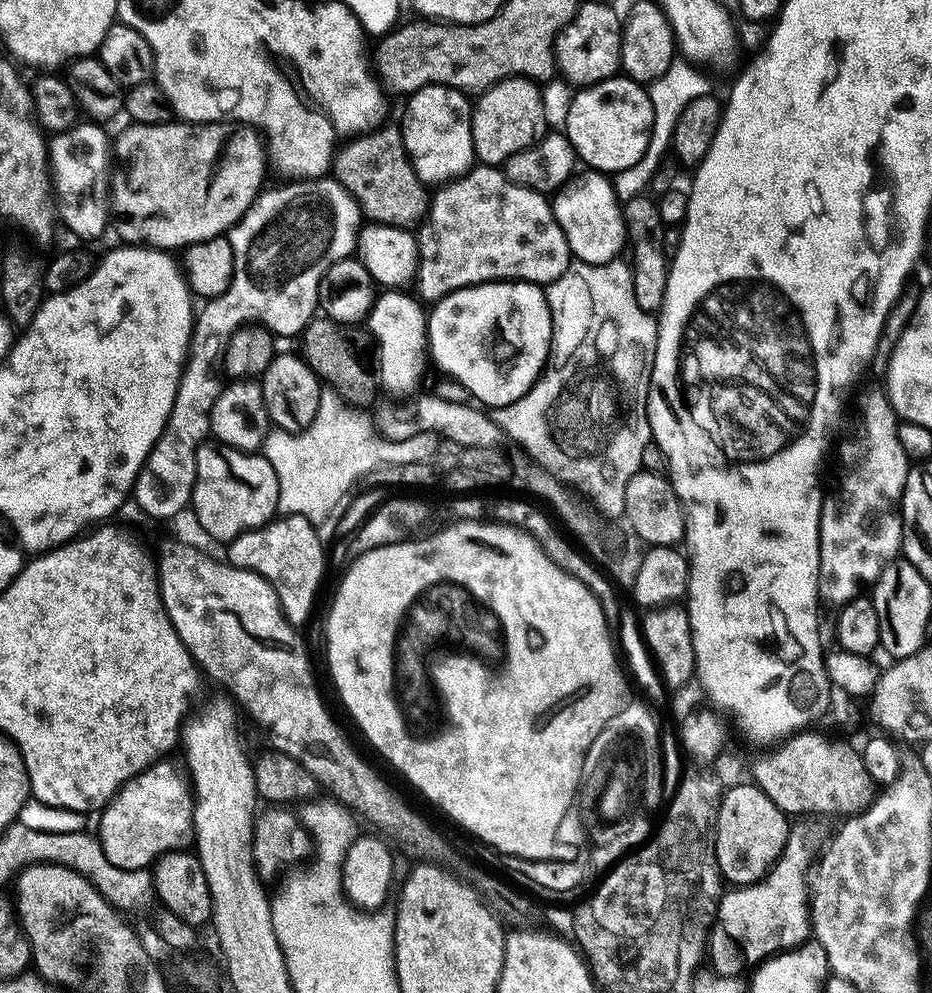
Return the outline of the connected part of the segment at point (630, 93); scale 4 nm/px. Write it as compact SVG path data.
M617 74L609 80L600 80L597 84L581 87L580 92L568 104L568 117L562 125L572 148L581 161L588 163L589 169L601 174L615 174L634 166L644 157L648 149L648 141L653 135L652 119L658 116L648 97L647 87L627 75Z

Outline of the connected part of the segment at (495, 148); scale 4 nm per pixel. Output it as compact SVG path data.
M513 76L511 80L503 80L487 89L475 101L472 114L472 151L481 165L503 165L511 156L526 150L545 135L549 125L547 126L548 116L544 113L540 88L541 85L535 80Z

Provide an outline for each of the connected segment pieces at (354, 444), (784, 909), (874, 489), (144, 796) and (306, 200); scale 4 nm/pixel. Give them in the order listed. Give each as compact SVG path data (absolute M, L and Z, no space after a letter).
M328 390L320 397L320 409L314 422L303 432L287 432L285 430L269 431L264 440L262 455L274 466L274 474L278 474L278 509L286 516L304 516L307 520L320 522L340 504L340 499L347 494L354 482L364 474L375 475L382 465L392 464L392 444L383 440L374 440L372 430L366 422L370 414L362 409L352 412L344 408L340 402L340 394Z
M804 818L793 823L788 829L786 846L780 851L775 864L765 872L761 880L753 884L733 887L720 897L720 909L716 912L716 922L712 926L710 939L706 945L706 956L712 959L712 972L721 976L741 975L743 968L751 969L770 956L790 948L799 948L810 936L810 873L818 853L825 847L826 835L819 819Z
M872 388L860 396L860 421L852 436L840 444L840 485L833 496L825 495L820 510L820 595L825 601L843 606L861 595L865 586L875 584L880 570L901 551L904 539L904 522L900 518L900 499L910 461L898 442L898 417L892 402L883 391Z
M156 766L146 768L126 781L99 813L98 839L106 858L128 872L147 869L166 853L187 849L194 840L193 805L164 801L164 780L158 769Z
M308 178L303 182L296 183L300 184L292 185L288 196L284 197L280 203L278 203L259 221L258 214L256 212L257 209L251 208L235 226L228 229L226 235L228 237L228 241L232 244L232 249L234 250L234 274L232 275L232 285L230 285L221 296L209 299L207 303L205 303L208 305L206 305L201 312L199 309L198 315L194 320L195 327L203 328L205 330L211 329L211 331L218 334L218 338L222 338L227 341L228 337L231 336L233 332L239 332L241 328L255 322L257 325L267 328L269 332L275 334L277 337L294 336L294 338L296 338L301 335L307 325L311 323L313 317L317 315L318 305L322 300L324 275L330 270L330 266L334 266L334 262L347 260L357 251L358 237L362 227L362 213L360 206L356 203L356 199L353 198L352 193L335 178Z

